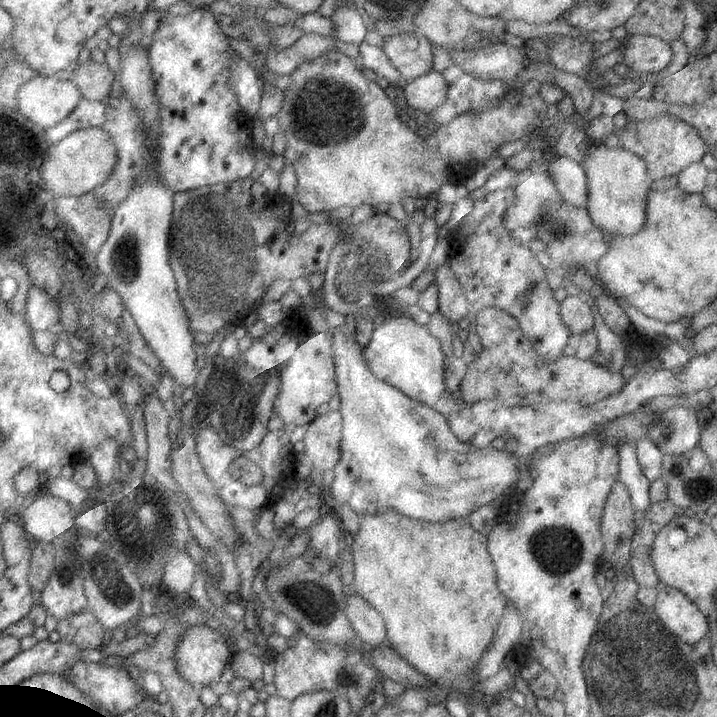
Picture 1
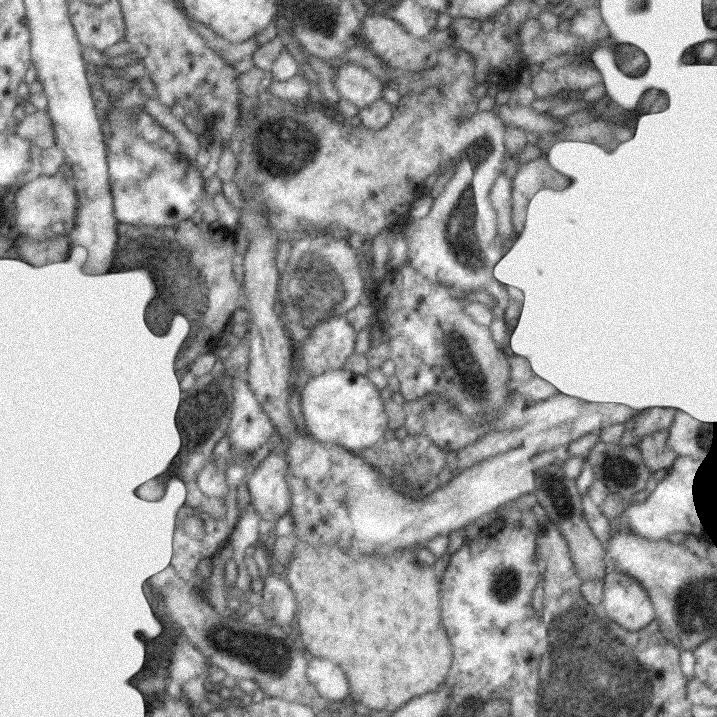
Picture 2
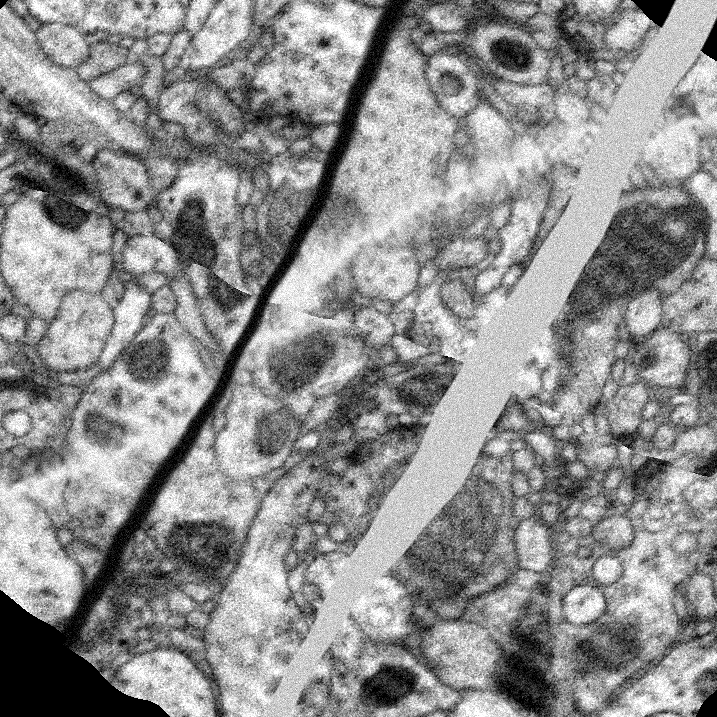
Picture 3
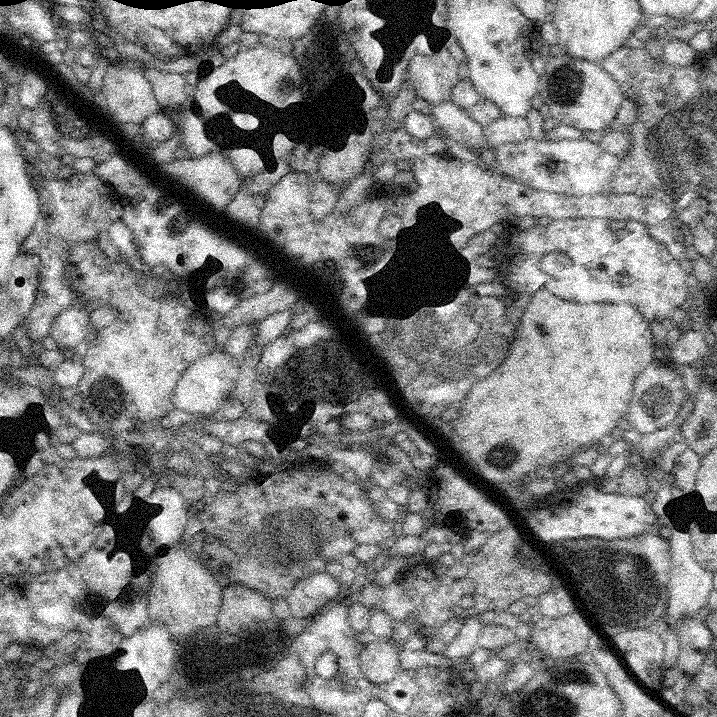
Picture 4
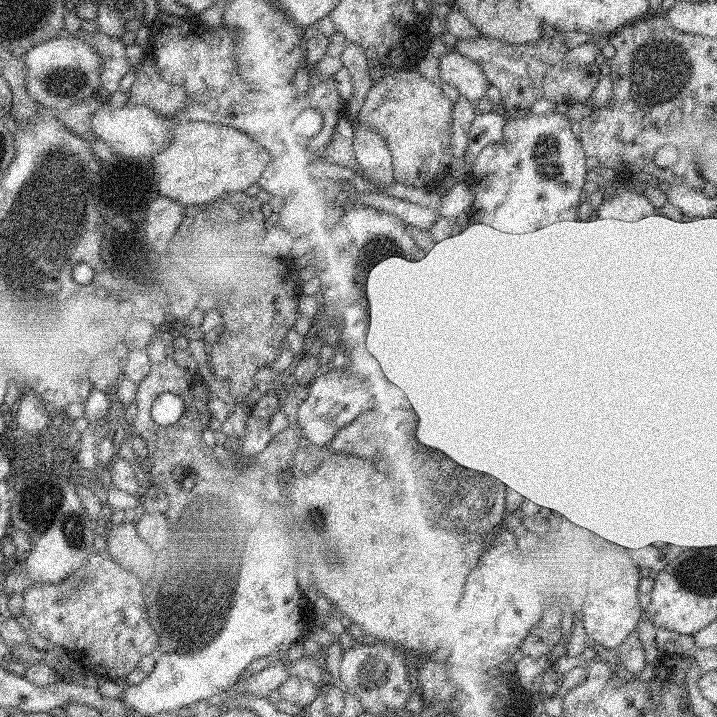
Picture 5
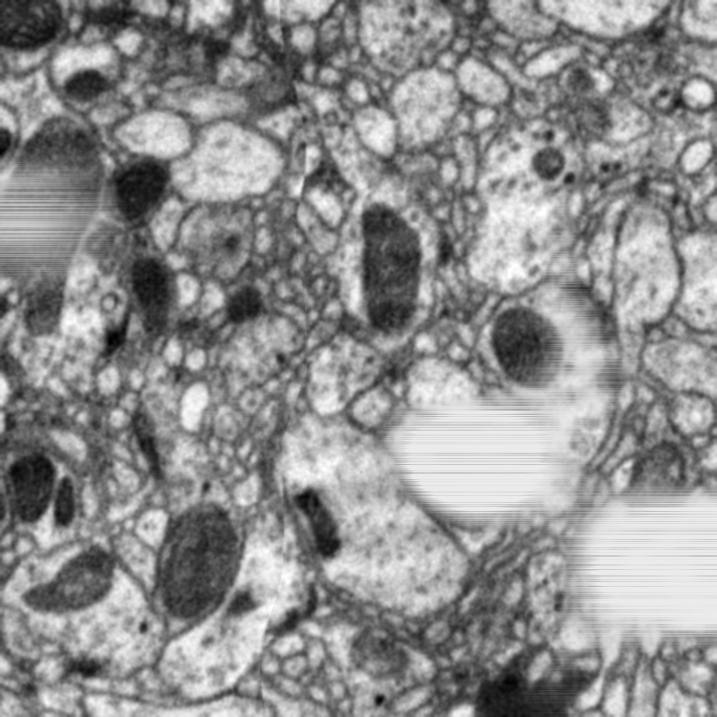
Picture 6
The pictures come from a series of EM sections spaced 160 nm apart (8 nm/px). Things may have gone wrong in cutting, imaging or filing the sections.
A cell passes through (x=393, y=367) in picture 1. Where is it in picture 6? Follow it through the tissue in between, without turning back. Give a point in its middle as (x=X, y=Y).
(x=435, y=386)

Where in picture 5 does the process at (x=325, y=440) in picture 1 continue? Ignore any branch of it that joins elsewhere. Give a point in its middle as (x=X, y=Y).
(x=365, y=435)

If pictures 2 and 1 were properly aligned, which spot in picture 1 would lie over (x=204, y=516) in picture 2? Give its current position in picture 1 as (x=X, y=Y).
(x=265, y=458)

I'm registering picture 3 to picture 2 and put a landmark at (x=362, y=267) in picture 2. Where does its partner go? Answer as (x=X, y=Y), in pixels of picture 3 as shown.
(x=232, y=408)

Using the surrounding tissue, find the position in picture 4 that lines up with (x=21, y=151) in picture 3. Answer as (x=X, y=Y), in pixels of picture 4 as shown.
(x=315, y=70)

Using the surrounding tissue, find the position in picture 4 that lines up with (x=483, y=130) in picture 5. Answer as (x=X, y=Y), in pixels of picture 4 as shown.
(x=142, y=284)

